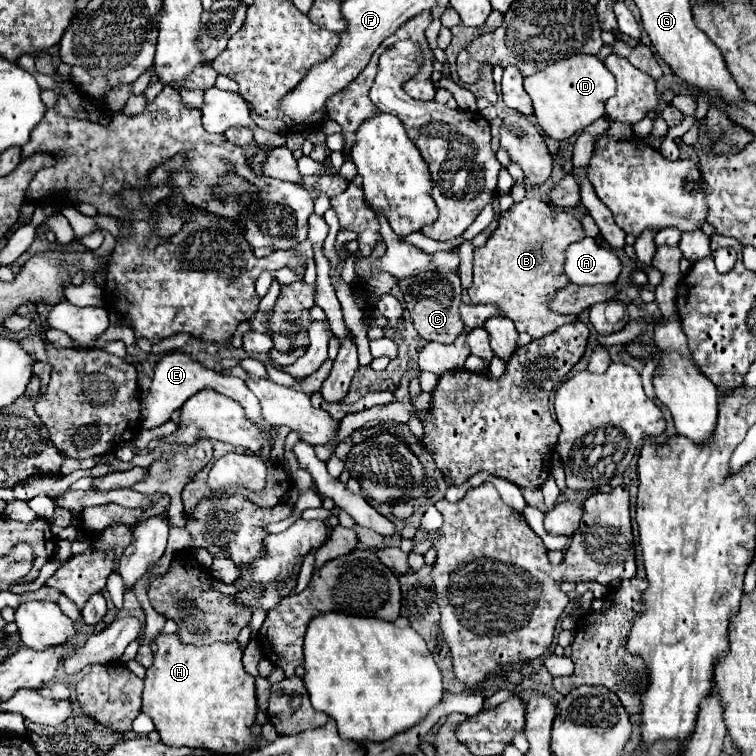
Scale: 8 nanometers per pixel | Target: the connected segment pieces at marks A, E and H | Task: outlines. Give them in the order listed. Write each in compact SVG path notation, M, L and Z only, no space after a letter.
M592 237L572 243L566 251L564 273L576 285L610 285L618 279L622 263L614 249L598 245Z
M174 351L170 355L164 355L154 367L150 391L142 397L142 425L144 425L144 429L154 429L154 427L166 423L170 419L170 415L188 401L188 397L196 395L198 391L202 391L206 387L210 387L210 389L238 401L242 405L244 413L246 413L246 419L250 419L266 435L270 435L272 439L278 435L278 429L274 429L270 423L264 421L262 411L260 411L260 403L256 401L256 395L246 387L246 383L242 379L228 377L228 375L222 375L218 371L212 371L212 369L204 367L202 363L198 363L196 359L192 359L190 355L186 355L182 351Z
M160 633L156 637L156 643L158 651L154 653L154 665L148 669L144 677L142 713L146 713L154 721L162 741L170 747L198 747L220 755L244 755L246 751L258 749L260 735L252 735L250 731L258 713L256 687L254 677L248 675L242 667L244 647L238 641L216 643L210 647L192 647L180 643L180 639L174 633Z

